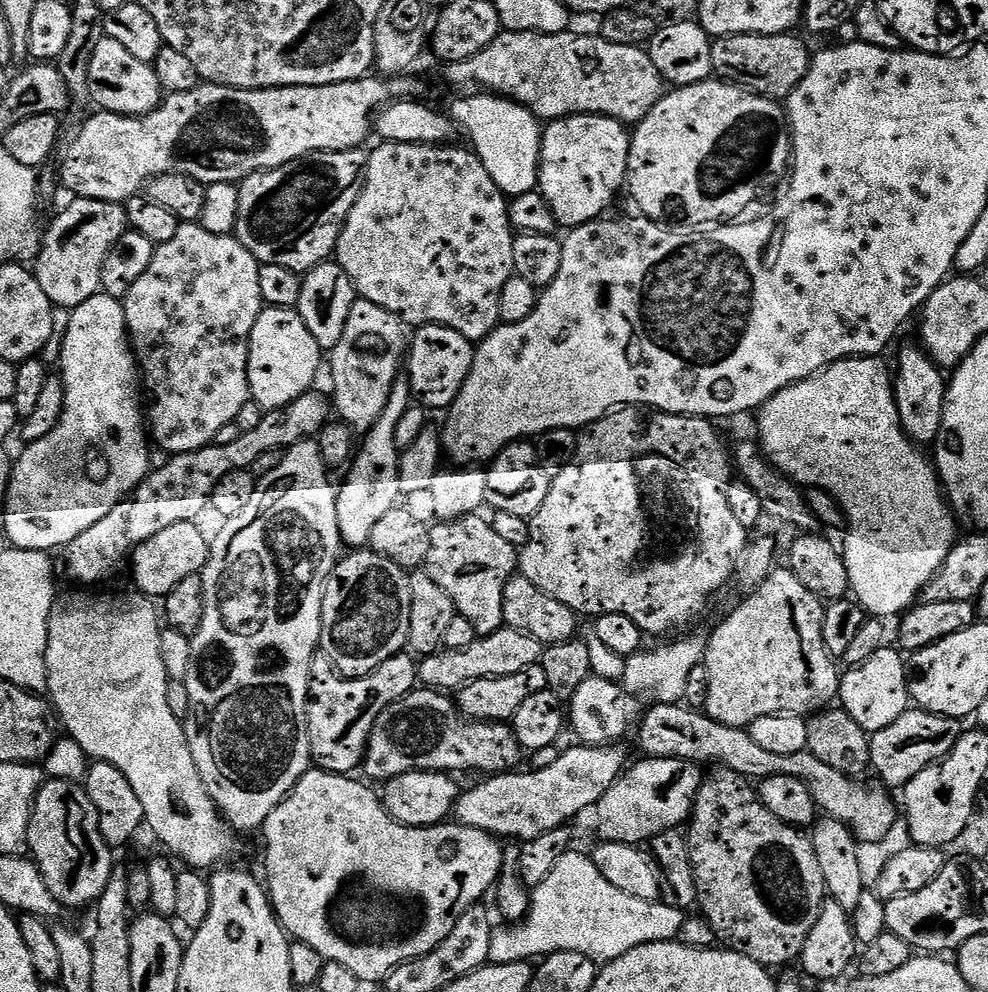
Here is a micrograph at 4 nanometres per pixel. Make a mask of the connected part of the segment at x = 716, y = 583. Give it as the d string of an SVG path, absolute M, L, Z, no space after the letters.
M640 406L617 408L587 425L579 433L578 450L574 454L574 462L566 466L566 470L552 477L550 494L546 494L546 502L542 502L542 510L534 514L528 526L528 540L518 552L518 572L534 586L538 586L550 598L558 598L562 606L570 606L581 617L595 618L606 614L622 614L630 618L640 631L652 636L664 636L675 628L684 628L704 607L708 599L738 572L740 559L744 557L744 549L750 543L750 532L734 518L734 510L730 510L728 487L734 479L734 460L724 449L724 440L716 433L711 419L703 416L676 416L673 412L656 412L645 410Z

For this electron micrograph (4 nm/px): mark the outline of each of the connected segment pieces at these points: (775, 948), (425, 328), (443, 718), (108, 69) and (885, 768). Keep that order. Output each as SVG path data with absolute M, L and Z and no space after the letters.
M723 766L717 767L713 776L709 775L696 795L696 805L692 807L690 823L687 825L688 849L690 850L690 862L694 870L694 882L696 883L696 899L699 911L714 926L716 939L721 945L727 946L731 951L742 954L754 962L758 962L769 970L777 970L783 964L799 961L802 954L802 946L806 946L806 938L810 938L810 930L814 930L814 922L818 922L818 914L822 914L826 889L824 879L818 870L818 854L814 854L814 846L811 839L801 829L793 828L791 824L782 822L766 810L766 806L760 803L759 791L744 776L740 776L734 770Z
M422 324L413 332L416 333L413 336L411 333L406 348L406 379L412 387L415 403L428 410L447 410L458 398L472 369L476 357L473 341L466 339L458 330L441 324Z
M413 690L381 714L368 739L362 765L369 781L387 782L416 771L503 774L521 767L522 749L507 723L470 720L448 696L440 690Z
M109 36L98 42L94 49L94 58L90 58L88 81L88 95L91 103L97 104L97 109L119 116L145 116L160 106L162 89L155 67L146 62L138 62L138 58L132 57L119 42L114 42L114 38Z
M909 707L890 726L871 733L872 761L871 767L885 780L885 785L893 784L896 790L903 789L904 785L914 778L926 766L937 764L954 750L958 738L962 735L961 721L954 716L939 716L933 712L925 712L923 708Z

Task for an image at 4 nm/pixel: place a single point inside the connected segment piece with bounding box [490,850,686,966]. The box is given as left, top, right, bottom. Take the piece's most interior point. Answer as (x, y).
(575, 910)

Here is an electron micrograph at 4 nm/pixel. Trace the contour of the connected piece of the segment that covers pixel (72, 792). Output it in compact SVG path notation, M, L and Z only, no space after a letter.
M45 779L33 804L27 851L31 859L35 860L48 887L48 893L60 903L61 909L91 909L96 901L102 898L106 886L112 880L114 850L102 838L98 826L98 810L94 810L94 802L90 802L88 792L79 783L70 780Z

